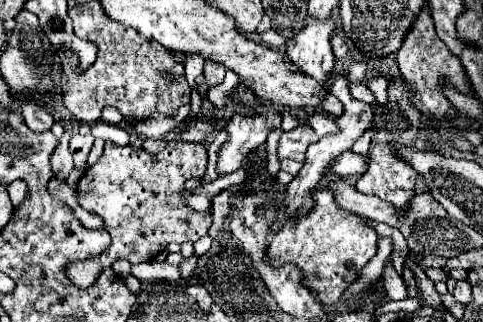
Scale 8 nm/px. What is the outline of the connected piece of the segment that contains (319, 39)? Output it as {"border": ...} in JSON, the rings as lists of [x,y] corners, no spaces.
{"border":[[[306,19],[306,27],[286,43],[286,55],[294,65],[294,71],[310,75],[320,87],[328,87],[328,77],[334,69],[336,57],[330,47],[330,35],[334,33],[334,19],[312,21]]]}

